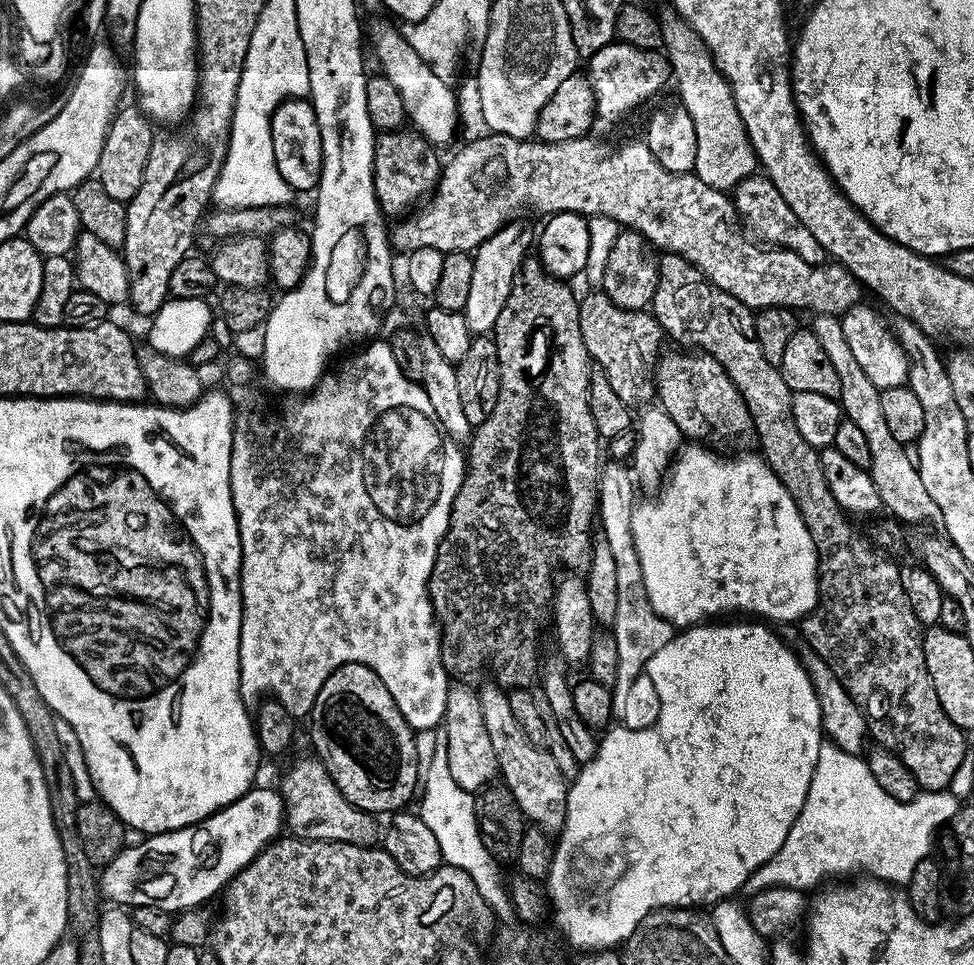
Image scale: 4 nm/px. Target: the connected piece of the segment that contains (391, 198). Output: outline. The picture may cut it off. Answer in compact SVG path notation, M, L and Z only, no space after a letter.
M415 130L381 131L376 136L372 177L376 199L385 217L400 218L411 213L435 189L442 171L442 160L436 157L436 152Z

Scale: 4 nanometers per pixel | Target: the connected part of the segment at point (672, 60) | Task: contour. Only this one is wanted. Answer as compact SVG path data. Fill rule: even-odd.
M665 6L658 12L662 38L662 48L668 58L671 79L676 80L676 88L680 91L679 103L690 114L690 122L694 122L696 135L696 166L694 175L702 182L721 190L735 189L745 178L757 171L758 161L752 144L744 129L742 118L736 109L732 97L732 88L724 73L716 67L716 61L708 47L676 9Z

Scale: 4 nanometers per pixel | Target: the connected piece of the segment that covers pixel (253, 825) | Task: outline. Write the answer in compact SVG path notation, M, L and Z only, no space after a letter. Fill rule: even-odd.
M253 786L249 788L248 792L242 798L235 800L230 806L226 806L220 812L216 812L213 816L207 816L205 820L200 820L197 824L191 824L185 828L179 828L173 832L158 832L149 835L147 839L142 842L142 846L137 846L134 849L125 848L123 852L119 852L118 855L111 860L109 864L103 865L102 875L99 877L100 890L105 901L111 902L116 906L127 906L129 909L137 908L138 906L158 906L162 910L171 912L173 914L177 912L183 912L186 908L198 908L201 907L212 895L223 893L227 888L228 883L233 880L235 876L243 870L252 859L257 856L266 845L271 844L273 840L277 839L281 835L282 829L285 827L286 821L284 818L284 799L280 797L279 791L275 787L272 788L259 788L259 786Z

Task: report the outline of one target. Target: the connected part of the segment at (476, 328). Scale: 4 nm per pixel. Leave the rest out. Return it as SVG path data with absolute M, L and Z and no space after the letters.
M509 222L486 242L478 245L472 256L474 278L470 281L470 295L466 297L463 314L466 326L470 326L473 334L488 334L495 329L498 314L502 314L502 306L506 306L506 298L510 298L512 279L520 268L520 263L529 255L528 247L533 247L534 232L523 228L523 223Z

